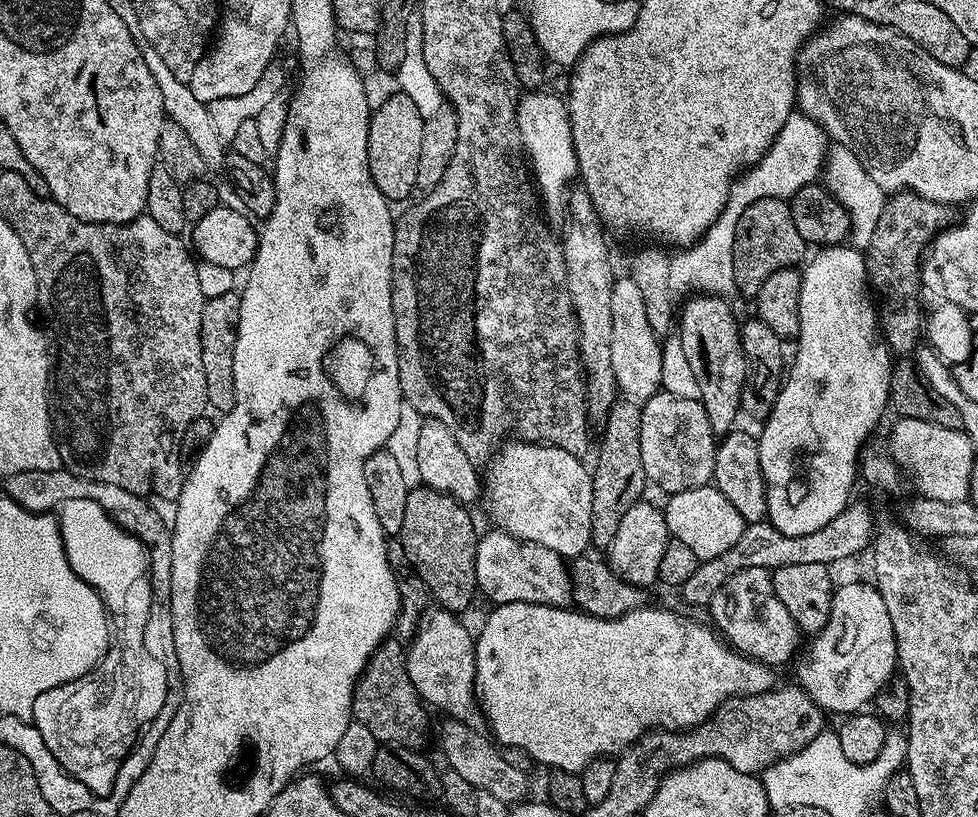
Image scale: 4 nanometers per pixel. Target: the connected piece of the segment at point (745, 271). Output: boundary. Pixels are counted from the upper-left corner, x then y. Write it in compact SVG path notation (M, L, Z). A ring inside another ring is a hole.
M762 198L746 206L742 214L736 217L736 241L732 247L736 292L755 298L762 282L766 282L770 274L774 274L779 268L799 265L799 260L805 259L804 251L806 245L802 234L798 234L798 226L794 226L792 206L787 199Z

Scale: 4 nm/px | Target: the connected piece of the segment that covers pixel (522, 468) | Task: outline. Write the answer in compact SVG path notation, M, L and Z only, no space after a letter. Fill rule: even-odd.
M513 439L488 468L488 477L482 480L482 501L488 507L488 516L502 532L516 536L525 544L546 546L565 558L579 558L592 548L592 472L581 457L561 448Z

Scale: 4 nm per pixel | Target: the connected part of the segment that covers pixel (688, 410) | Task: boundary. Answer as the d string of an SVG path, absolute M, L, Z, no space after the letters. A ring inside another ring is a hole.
M663 390L643 401L641 405L642 426L639 428L642 468L645 479L656 484L665 495L681 493L682 490L707 487L712 481L716 461L717 439L712 435L709 418L700 400L680 398Z

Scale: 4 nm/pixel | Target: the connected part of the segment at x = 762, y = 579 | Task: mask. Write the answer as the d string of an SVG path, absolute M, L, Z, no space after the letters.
M747 568L734 573L712 596L706 611L712 615L715 631L750 660L777 666L787 660L788 652L801 647L802 633L794 618L790 618L790 610L778 602L772 572L767 568Z

